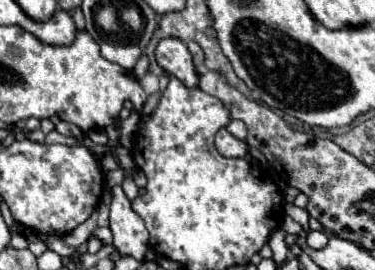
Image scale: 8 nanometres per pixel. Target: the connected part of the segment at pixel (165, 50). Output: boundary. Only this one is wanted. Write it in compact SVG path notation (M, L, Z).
M175 37L161 39L161 43L155 49L155 57L157 57L157 63L167 73L177 77L185 87L195 89L199 85L199 75L195 71L191 53L181 39L175 39Z

